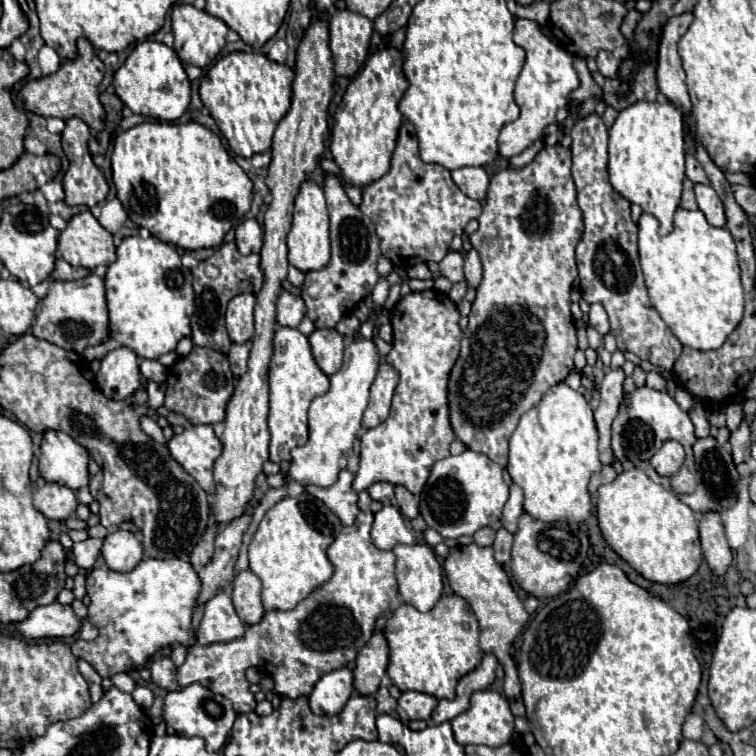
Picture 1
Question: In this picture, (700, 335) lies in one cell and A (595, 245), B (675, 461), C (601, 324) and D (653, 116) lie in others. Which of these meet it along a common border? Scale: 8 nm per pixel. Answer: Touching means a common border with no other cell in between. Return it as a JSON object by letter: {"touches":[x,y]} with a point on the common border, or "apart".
{"A":{"touches":[659,313]},"B":"apart","C":"apart","D":{"touches":[659,223]}}

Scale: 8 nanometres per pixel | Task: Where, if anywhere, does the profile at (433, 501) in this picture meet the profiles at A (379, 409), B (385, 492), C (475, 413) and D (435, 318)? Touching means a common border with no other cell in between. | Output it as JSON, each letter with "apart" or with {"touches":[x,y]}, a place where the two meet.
{"A":"apart","B":"apart","C":{"touches":[487,456]},"D":{"touches":[430,472]}}

